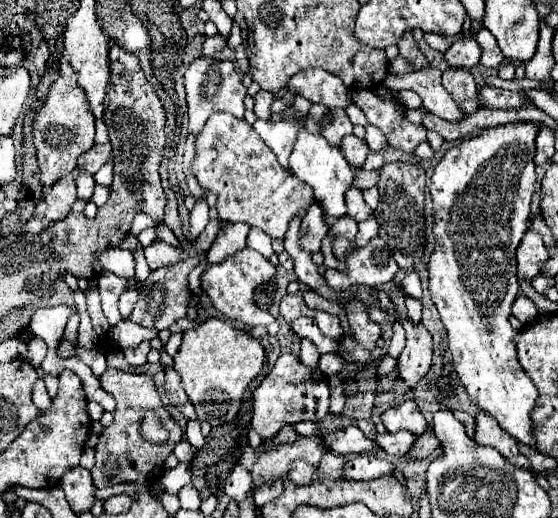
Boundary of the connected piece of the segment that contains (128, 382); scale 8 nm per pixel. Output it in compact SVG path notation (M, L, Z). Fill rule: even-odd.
M107 369L99 379L101 379L103 389L115 397L117 411L113 413L115 421L109 427L105 427L105 431L99 435L99 443L95 447L97 463L91 469L95 487L109 487L115 483L153 483L155 479L159 479L165 459L173 451L173 445L177 441L181 441L183 431L179 429L179 425L171 419L171 415L163 407L151 377L133 375L133 373L125 373L125 371L117 371L117 369ZM147 411L157 413L161 419L161 425L171 433L165 443L151 443L139 433Z

